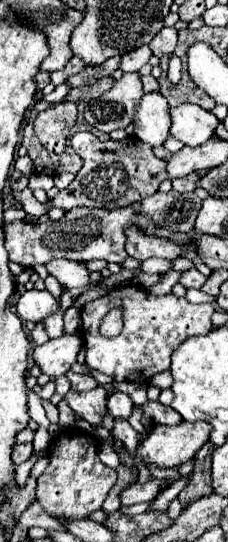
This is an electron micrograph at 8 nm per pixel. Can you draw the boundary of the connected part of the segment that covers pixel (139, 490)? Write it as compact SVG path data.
M152 478L146 484L136 482L132 488L124 490L120 494L120 500L122 500L122 506L130 506L130 504L138 504L138 502L152 502L152 498L156 498L156 494L160 494L160 490L166 490L166 482Z

